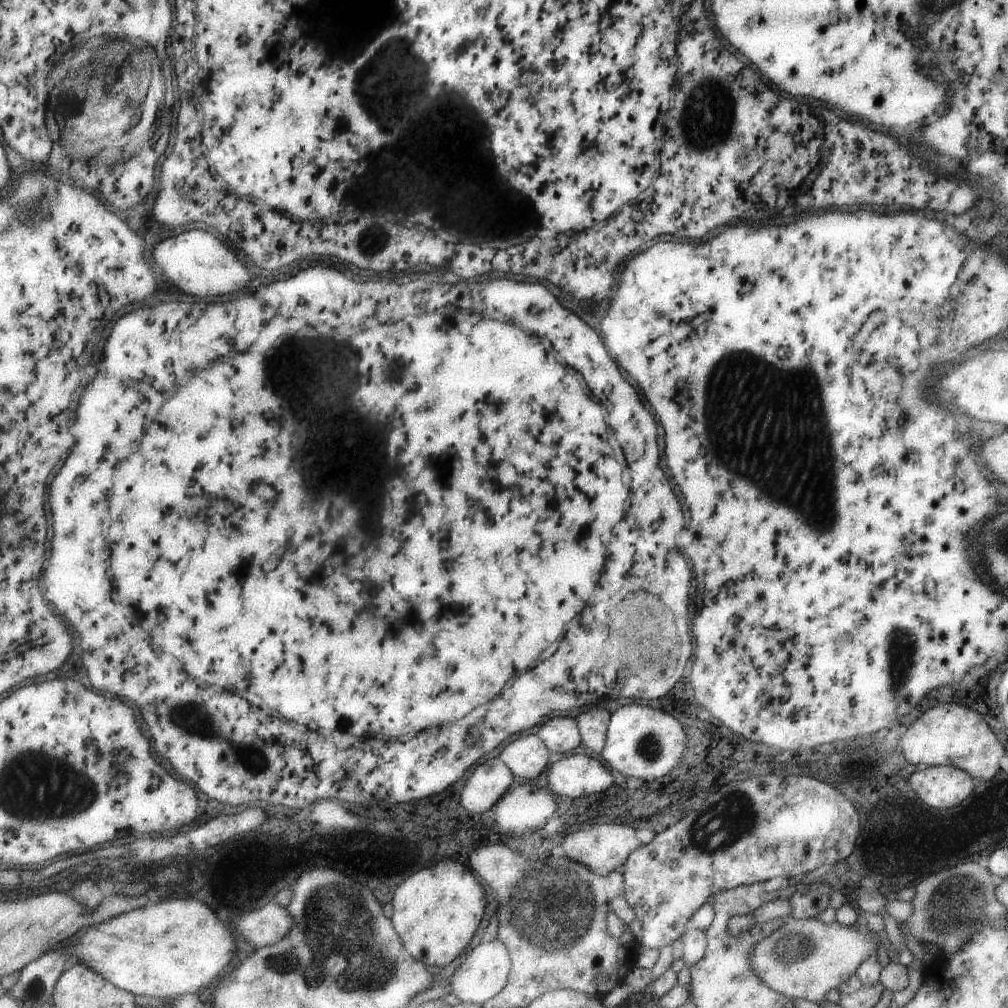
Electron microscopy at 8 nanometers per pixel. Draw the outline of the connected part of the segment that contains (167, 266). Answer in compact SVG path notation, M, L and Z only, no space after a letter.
M194 230L184 232L180 236L168 238L160 242L154 250L156 260L166 270L166 274L172 278L174 284L178 284L184 292L192 296L228 296L242 290L250 280L254 280L254 274L250 272L248 264L238 256L238 252L226 244L222 238L208 230Z

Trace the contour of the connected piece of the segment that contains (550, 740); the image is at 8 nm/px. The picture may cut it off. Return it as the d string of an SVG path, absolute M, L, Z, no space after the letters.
M554 718L538 734L552 752L568 754L580 746L580 733L576 718Z

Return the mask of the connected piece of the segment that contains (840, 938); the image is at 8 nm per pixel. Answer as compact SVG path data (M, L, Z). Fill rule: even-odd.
M788 917L778 930L762 938L752 954L750 962L758 978L776 992L793 999L815 1003L825 1000L826 994L846 982L855 974L857 966L872 954L878 954L881 945L878 933L862 934L860 930L834 921L824 924L814 917L798 920Z

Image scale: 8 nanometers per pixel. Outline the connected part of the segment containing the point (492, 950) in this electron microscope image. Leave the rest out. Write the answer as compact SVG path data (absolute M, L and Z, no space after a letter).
M499 937L489 943L482 942L459 966L450 979L454 994L460 996L464 1003L484 1004L498 996L509 985L513 966L512 952Z

